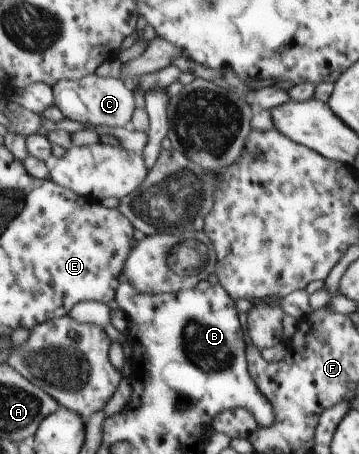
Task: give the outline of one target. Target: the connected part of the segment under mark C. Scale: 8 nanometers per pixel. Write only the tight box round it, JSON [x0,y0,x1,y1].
[53,75,137,127]

